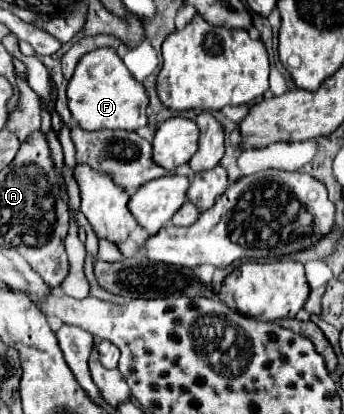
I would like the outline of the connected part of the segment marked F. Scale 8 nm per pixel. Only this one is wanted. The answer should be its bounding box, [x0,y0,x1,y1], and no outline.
[68,48,148,132]

